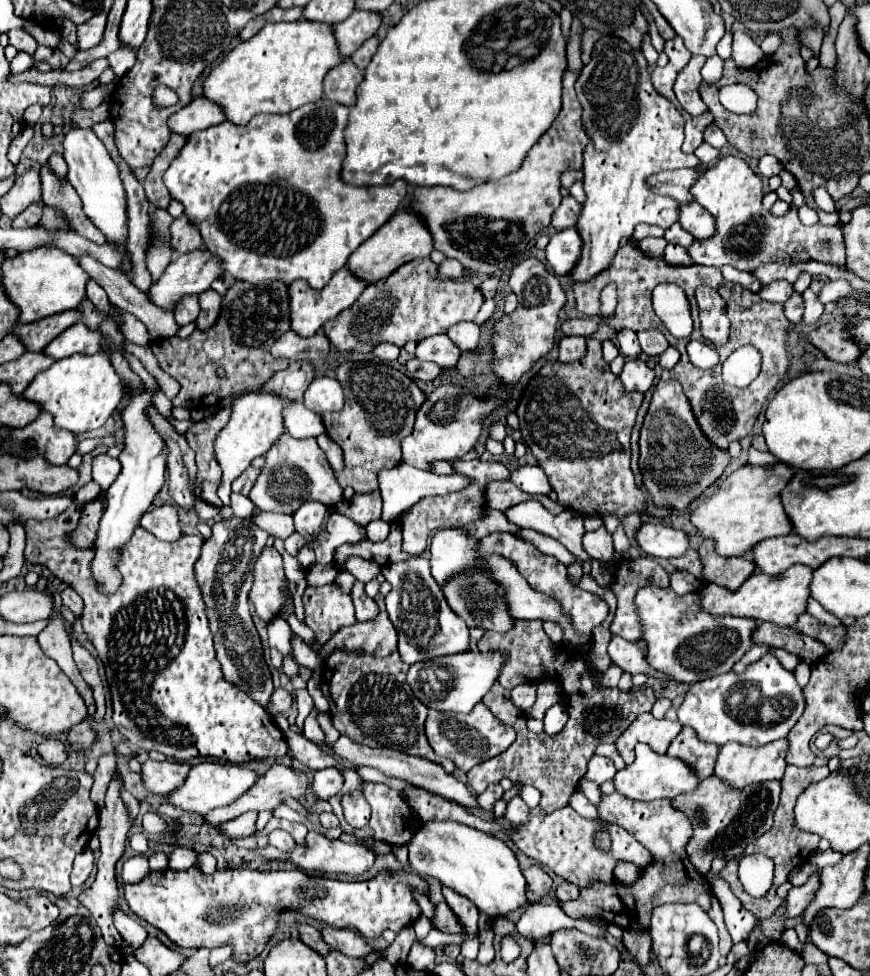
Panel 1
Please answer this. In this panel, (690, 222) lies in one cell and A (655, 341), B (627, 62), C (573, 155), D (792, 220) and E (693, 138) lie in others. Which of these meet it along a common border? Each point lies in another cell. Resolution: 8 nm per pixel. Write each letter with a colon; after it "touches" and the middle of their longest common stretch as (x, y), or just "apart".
A: apart
B: touches (677, 213)
C: apart
D: touches (711, 218)
E: apart

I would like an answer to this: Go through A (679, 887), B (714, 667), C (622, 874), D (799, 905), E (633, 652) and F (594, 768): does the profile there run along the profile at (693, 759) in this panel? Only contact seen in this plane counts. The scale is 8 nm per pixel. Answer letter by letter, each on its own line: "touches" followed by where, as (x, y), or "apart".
A: apart
B: apart
C: apart
D: apart
E: apart
F: apart

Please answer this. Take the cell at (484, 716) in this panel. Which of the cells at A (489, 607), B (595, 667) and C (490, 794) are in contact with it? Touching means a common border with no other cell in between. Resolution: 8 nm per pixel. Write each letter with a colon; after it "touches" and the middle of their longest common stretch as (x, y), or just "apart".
A: apart
B: touches (494, 756)
C: apart

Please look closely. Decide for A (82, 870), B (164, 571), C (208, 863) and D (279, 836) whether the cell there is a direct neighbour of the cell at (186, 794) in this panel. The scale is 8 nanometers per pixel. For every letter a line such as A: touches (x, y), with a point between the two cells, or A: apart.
A: apart
B: touches (228, 761)
C: apart
D: apart

